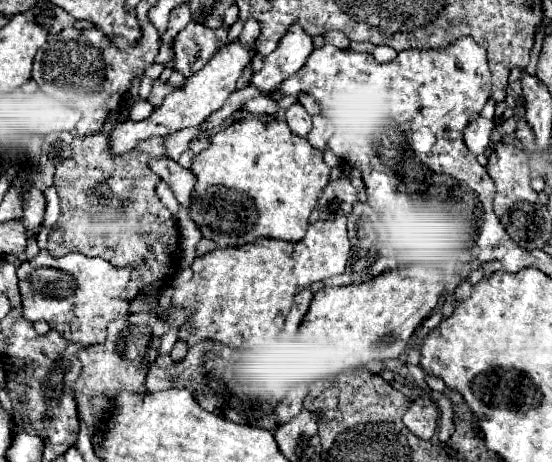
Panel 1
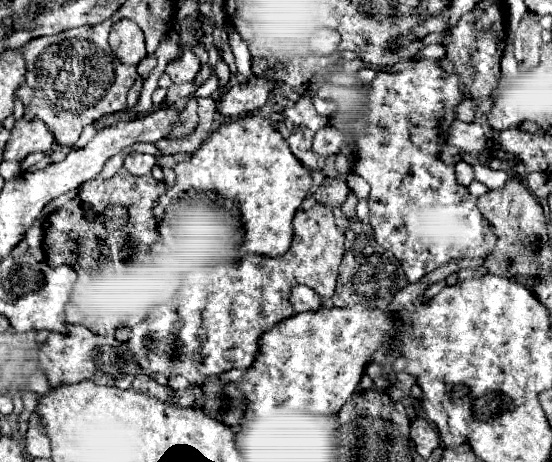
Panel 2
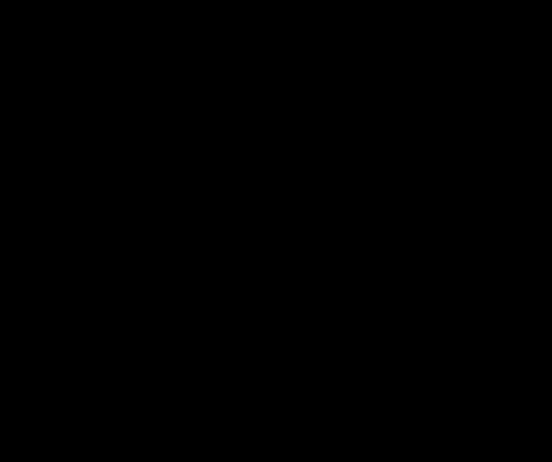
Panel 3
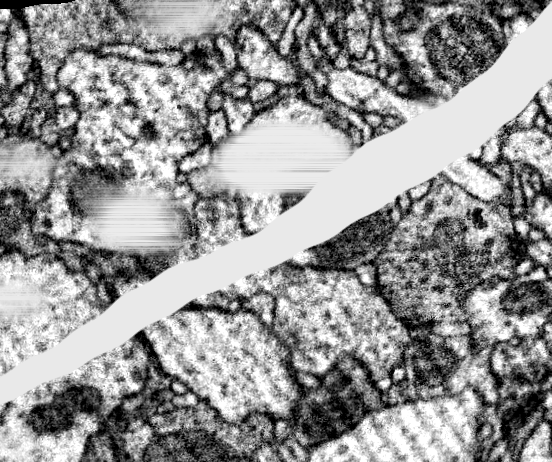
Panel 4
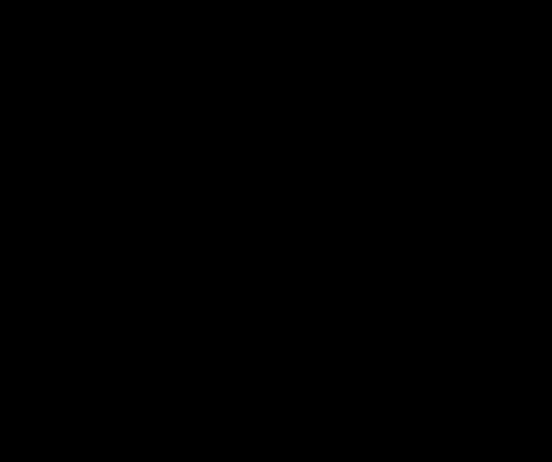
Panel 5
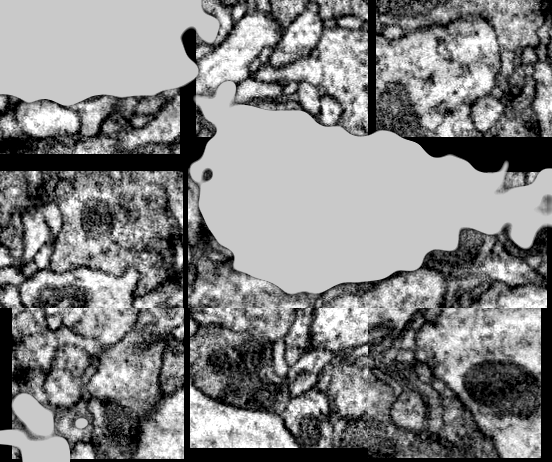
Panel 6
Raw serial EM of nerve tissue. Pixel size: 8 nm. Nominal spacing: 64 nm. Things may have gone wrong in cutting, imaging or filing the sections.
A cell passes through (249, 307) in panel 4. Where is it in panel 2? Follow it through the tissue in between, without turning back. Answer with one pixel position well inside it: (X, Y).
(304, 299)

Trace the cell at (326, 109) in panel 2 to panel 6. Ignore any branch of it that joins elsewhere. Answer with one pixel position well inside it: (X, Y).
(310, 99)

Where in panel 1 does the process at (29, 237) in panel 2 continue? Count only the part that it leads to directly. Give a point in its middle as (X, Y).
(10, 238)

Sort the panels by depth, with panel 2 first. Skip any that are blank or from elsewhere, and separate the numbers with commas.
2, 4, 1, 6

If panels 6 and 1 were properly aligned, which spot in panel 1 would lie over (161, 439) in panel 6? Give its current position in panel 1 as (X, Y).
(150, 442)

